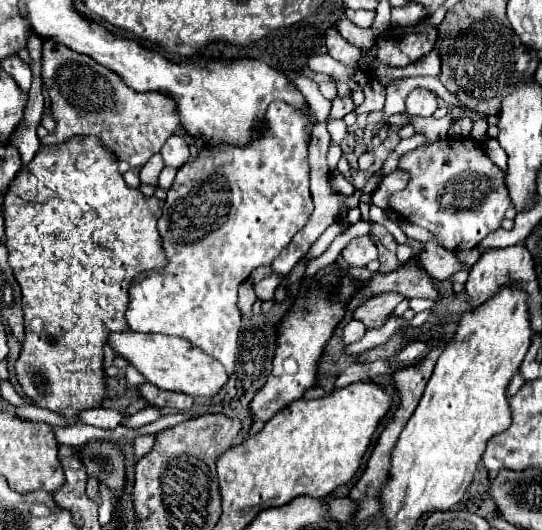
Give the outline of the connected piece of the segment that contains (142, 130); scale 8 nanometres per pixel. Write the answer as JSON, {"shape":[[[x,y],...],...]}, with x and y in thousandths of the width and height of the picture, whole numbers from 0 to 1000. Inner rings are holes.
{"shape":[[[81,75],[77,83],[77,155],[96,189],[96,219],[103,226],[103,249],[77,260],[77,275],[114,272],[137,257],[177,257],[221,306],[258,317],[277,294],[295,287],[332,234],[317,185],[295,174],[247,174],[196,125],[100,75]]]}

